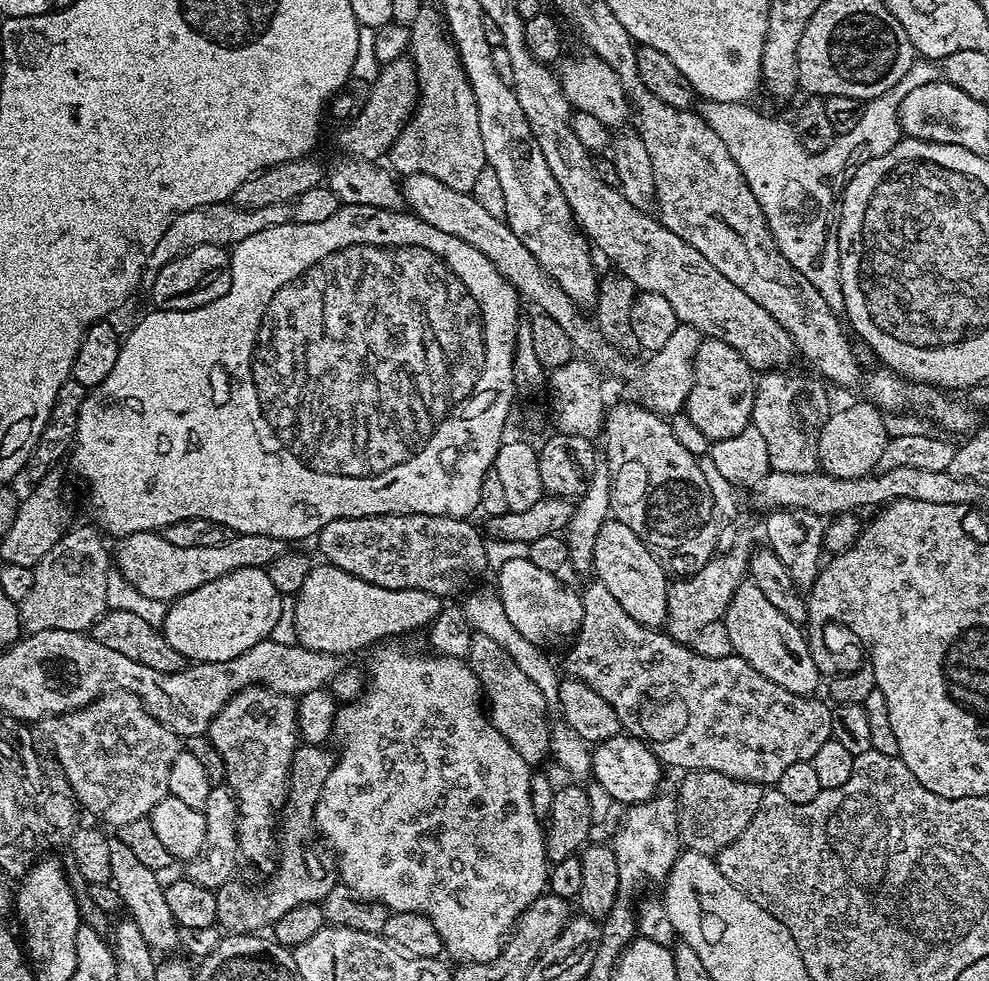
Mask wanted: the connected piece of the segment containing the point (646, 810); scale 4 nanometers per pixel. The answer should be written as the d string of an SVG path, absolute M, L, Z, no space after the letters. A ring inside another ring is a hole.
M675 795L651 796L646 802L633 804L627 809L620 829L610 839L614 858L618 858L619 899L628 900L631 896L648 888L651 884L663 885L668 879L674 862L682 851L678 830L678 800Z

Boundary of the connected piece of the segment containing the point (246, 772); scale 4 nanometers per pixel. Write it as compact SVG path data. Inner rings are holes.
M247 688L222 706L216 717L210 722L206 740L216 747L220 760L224 763L224 772L228 775L227 787L236 798L236 835L240 842L239 855L252 864L264 864L273 859L278 846L278 813L283 809L288 796L288 775L290 762L294 758L296 745L301 743L296 717L296 700L293 697L275 692L269 688Z

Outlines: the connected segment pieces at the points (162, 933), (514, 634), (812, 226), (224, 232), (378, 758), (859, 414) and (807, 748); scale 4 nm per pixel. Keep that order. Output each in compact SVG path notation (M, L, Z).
M119 838L108 841L110 854L110 884L116 888L120 895L121 905L127 910L127 915L141 928L142 936L148 943L148 947L160 954L168 954L172 947L177 947L177 922L174 914L170 914L170 906L166 906L165 885L160 884L161 877L150 866L140 861L130 846Z
M479 585L474 589L471 589L462 600L461 608L466 614L466 620L469 627L475 633L481 636L490 638L491 641L498 643L498 646L502 646L504 650L513 658L514 662L521 667L522 674L525 674L526 678L534 682L538 690L546 698L550 706L557 705L558 700L558 686L561 682L561 675L558 668L556 668L553 662L548 658L548 653L543 647L536 646L530 640L526 640L516 627L512 625L512 621L509 620L508 615L502 605L502 600L498 597L498 591L491 585L482 586Z
M923 58L913 60L910 70L902 74L902 82L894 86L886 94L867 101L862 107L862 118L858 126L849 132L841 132L832 141L831 146L821 152L807 152L798 138L795 127L784 120L775 120L772 116L763 116L756 109L751 108L751 103L745 102L714 102L713 100L700 100L698 115L712 127L714 134L722 138L726 150L730 150L730 158L742 170L742 178L754 190L754 198L758 198L758 206L762 206L762 214L770 226L770 234L774 234L774 242L778 250L798 270L798 274L804 275L810 286L814 286L822 294L826 306L837 314L843 313L844 295L842 294L842 278L840 277L840 251L838 250L838 205L848 179L870 158L882 158L902 139L900 130L900 103L910 90L918 90L920 86L926 86L930 82L941 79L942 72L933 61Z
M225 202L222 204L207 204L198 206L181 216L172 219L172 225L158 238L158 246L148 256L147 271L155 274L162 266L166 266L183 252L197 248L203 244L219 244L221 246L235 246L241 244L250 234L258 234L261 230L270 230L270 226L282 226L292 220L292 204L275 204L262 206L262 210L246 210L237 204Z
M380 652L366 667L367 680L363 694L354 701L344 702L336 709L336 717L334 718L334 728L332 735L334 744L340 747L340 756L335 757L330 776L326 778L326 786L322 786L322 794L320 801L316 803L316 815L314 817L314 828L318 833L319 839L323 840L329 848L332 849L336 857L336 866L338 869L338 880L347 886L350 890L354 890L363 900L376 900L382 906L388 908L389 913L393 912L417 912L426 918L430 918L430 922L434 922L434 930L438 930L438 938L442 938L444 943L444 952L452 955L456 962L460 964L485 964L494 958L498 958L498 954L504 948L504 941L512 935L512 929L516 927L516 920L522 914L522 910L526 910L526 906L530 906L530 902L534 902L540 896L545 895L548 887L548 873L550 871L550 861L548 852L545 850L544 841L546 839L545 829L542 822L534 814L534 802L530 802L530 778L533 769L526 762L526 758L522 758L522 754L518 754L518 750L514 750L514 746L510 746L510 742L506 742L506 738L502 738L502 734L498 734L498 730L493 726L491 720L488 719L488 713L482 707L482 693L480 683L474 674L471 664L467 659L460 656L449 656L447 654L431 654L432 656L411 656L408 652Z
M862 400L838 411L835 409L823 424L822 434L819 435L819 469L836 478L871 475L877 469L878 459L882 458L889 439L887 419L871 401Z
M598 582L591 583L579 593L582 602L582 622L579 631L571 641L572 649L569 650L568 657L564 660L564 668L568 671L565 673L569 677L585 680L594 690L598 690L598 694L602 694L602 698L606 698L606 702L614 706L614 714L618 714L621 729L636 740L641 740L658 757L661 765L668 767L669 764L672 768L680 768L679 770L689 772L717 772L751 784L775 786L778 778L782 778L782 774L789 766L794 766L794 762L812 761L814 754L818 754L818 749L822 747L822 742L832 739L832 708L824 700L825 705L812 696L799 696L790 694L790 690L782 690L782 686L770 682L770 678L762 678L762 674L758 674L758 670L754 670L750 662L746 662L735 654L726 658L702 658L702 654L695 652L688 644L680 644L673 640L667 631L647 628L634 622L634 618L630 618L630 614L622 610L622 606L614 598L614 594L606 590L606 586Z

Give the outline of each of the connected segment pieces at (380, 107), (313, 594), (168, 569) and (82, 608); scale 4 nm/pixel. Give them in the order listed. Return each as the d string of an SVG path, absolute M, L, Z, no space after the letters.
M401 58L383 65L375 81L367 89L368 97L360 108L360 113L352 120L352 125L340 136L340 144L349 157L357 160L379 161L379 156L387 157L392 143L400 137L404 125L412 119L420 98L420 87L416 81L416 65L411 59Z
M320 562L313 565L310 574L302 582L302 588L295 593L293 605L296 641L300 647L343 657L388 636L429 627L444 604L441 597L424 590L386 590L385 587L374 586L373 583L355 578L344 570L338 570L332 564Z
M135 532L123 537L114 548L114 568L124 576L124 583L138 594L165 602L198 590L214 578L222 578L239 568L267 569L270 562L283 556L285 541L266 534L236 534L222 546L173 546L160 532Z
M69 527L53 548L48 551L32 569L34 574L34 586L30 594L18 605L20 610L20 622L25 633L38 630L70 630L71 632L87 633L96 619L104 615L108 608L106 600L106 580L110 569L110 548L104 545L105 537L99 528Z

